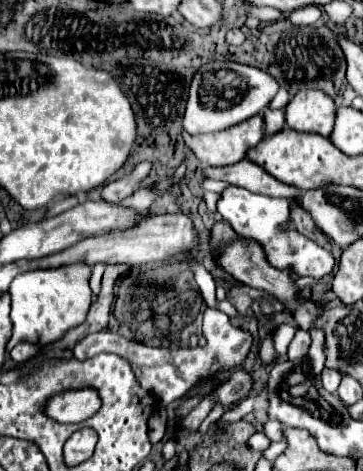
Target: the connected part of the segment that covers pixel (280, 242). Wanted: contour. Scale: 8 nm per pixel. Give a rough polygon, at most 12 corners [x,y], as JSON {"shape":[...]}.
{"shape":[[229,185],[217,211],[279,269],[323,279],[335,257],[293,227],[287,199]]}

